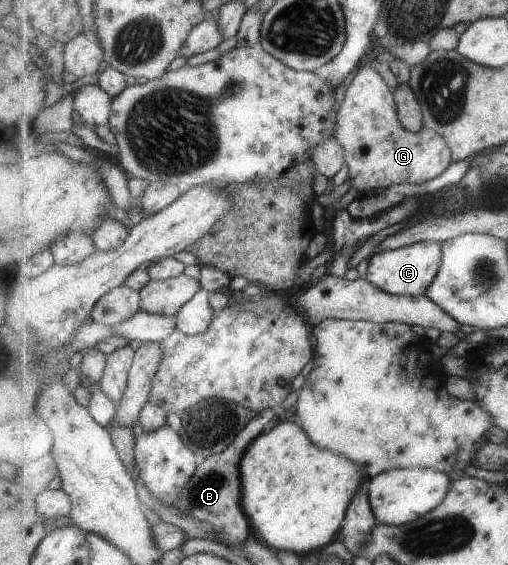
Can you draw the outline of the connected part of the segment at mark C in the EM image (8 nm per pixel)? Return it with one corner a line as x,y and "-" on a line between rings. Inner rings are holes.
422,241
393,251
376,254
371,260
368,280
381,289
402,296
426,295
443,267
444,243

